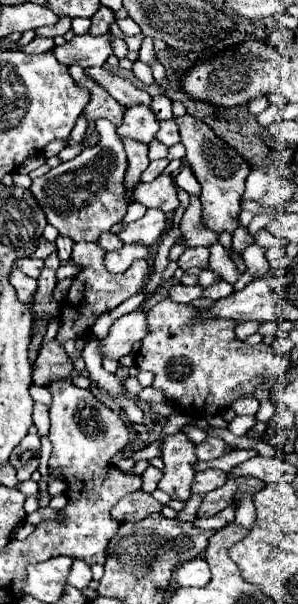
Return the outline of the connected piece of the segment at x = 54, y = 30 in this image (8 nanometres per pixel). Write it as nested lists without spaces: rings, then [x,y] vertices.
[[[60,16],[58,18],[58,24],[50,24],[50,26],[44,26],[44,28],[38,28],[36,30],[36,36],[64,36],[68,30],[70,30],[70,24],[72,24],[72,18],[68,16]]]

